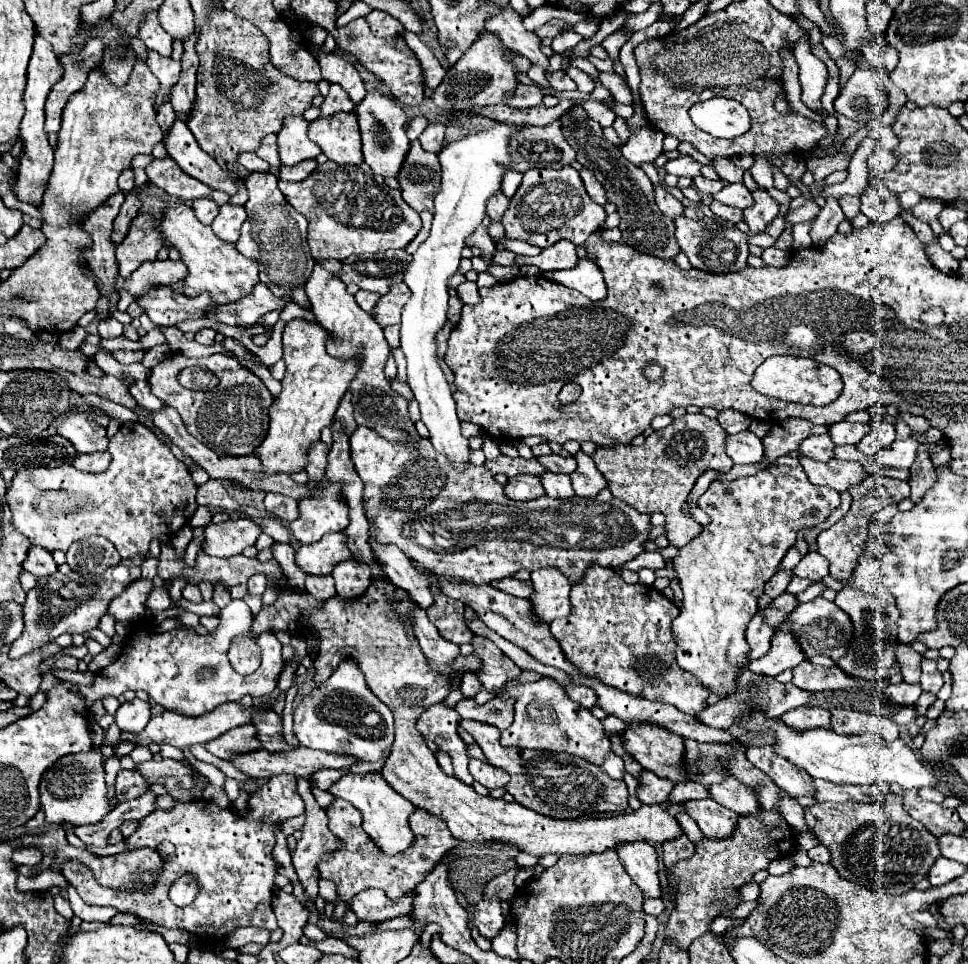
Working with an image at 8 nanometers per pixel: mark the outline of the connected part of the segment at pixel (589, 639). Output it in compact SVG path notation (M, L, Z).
M591 564L585 570L585 576L571 586L571 606L573 610L567 618L557 618L551 622L551 634L559 642L565 658L583 676L597 678L599 682L637 698L673 704L685 714L697 716L707 708L707 698L711 692L691 672L677 666L675 660L677 640L673 638L671 620L679 614L679 608L657 588L645 584L627 584L613 568Z

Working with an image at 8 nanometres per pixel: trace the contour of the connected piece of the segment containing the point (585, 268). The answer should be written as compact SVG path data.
M589 256L581 258L577 262L577 266L571 270L553 272L551 278L553 278L553 282L579 290L581 294L585 294L591 300L603 300L607 294L605 284L603 284L603 274L601 274L599 266L595 264L595 260Z

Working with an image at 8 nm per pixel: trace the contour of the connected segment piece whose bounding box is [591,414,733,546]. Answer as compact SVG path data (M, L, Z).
M685 414L685 418L677 418L667 428L653 432L643 446L603 446L597 448L591 458L615 498L629 502L629 506L643 514L661 512L667 518L663 528L671 546L683 546L683 542L689 542L689 538L701 530L701 524L683 512L695 480L707 468L729 472L733 466L733 460L725 454L725 440L727 432L717 420L703 414Z

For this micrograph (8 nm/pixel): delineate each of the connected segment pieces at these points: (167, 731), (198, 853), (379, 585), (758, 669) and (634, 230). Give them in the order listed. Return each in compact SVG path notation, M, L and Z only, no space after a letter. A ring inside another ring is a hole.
M269 698L261 706L249 706L249 708L243 708L239 702L227 702L225 706L217 706L217 710L211 710L209 714L203 714L203 716L197 716L197 718L185 718L177 712L163 712L161 716L151 716L145 730L141 730L139 734L121 734L121 740L131 740L131 742L137 742L141 746L147 746L151 742L171 744L171 746L183 750L183 748L189 748L189 746L195 746L195 744L207 744L207 742L219 738L221 734L225 734L225 732L229 732L237 726L253 722L255 714L265 712L265 710L273 710L275 702L277 702L277 698Z
M273 776L267 780L267 784L263 784L263 788L257 790L257 794L253 794L249 798L249 814L245 818L237 816L233 810L229 808L219 808L211 802L191 802L189 806L185 804L175 804L171 812L163 812L163 810L155 810L149 816L145 816L139 824L139 828L135 830L133 836L127 838L129 850L137 850L141 846L157 846L163 840L169 840L175 846L175 856L171 860L167 860L163 864L161 876L157 878L155 886L149 892L121 892L121 890L109 890L103 888L95 882L93 874L89 874L89 868L85 864L79 862L65 862L63 866L63 876L75 886L77 894L81 896L81 900L85 904L91 906L115 906L119 912L131 912L137 914L143 920L151 920L159 926L165 928L181 928L187 930L191 934L195 934L197 938L209 938L209 940L221 940L227 936L227 932L235 930L235 928L243 928L243 926L261 926L267 930L275 930L277 928L277 920L271 908L271 900L273 900L273 880L277 876L277 864L273 860L273 846L275 846L275 836L273 836L273 828L279 826L279 822L299 816L303 814L303 798L297 792L297 776ZM191 872L201 890L197 894L197 898L189 904L189 906L171 906L171 900L167 896L167 890L171 886L173 880L177 880L181 874Z
M161 542L161 554L159 554L159 566L157 566L157 576L163 580L177 580L177 578L185 578L189 584L199 584L199 582L211 582L211 584L225 584L225 586L235 586L235 584L245 584L253 574L265 574L267 576L267 584L273 584L275 590L279 592L279 598L275 600L275 604L271 606L263 606L261 612L253 618L253 632L279 632L279 630L289 630L289 622L297 622L301 636L305 636L307 640L317 636L319 638L319 652L317 652L317 664L315 664L315 684L325 684L327 678L333 676L333 672L337 670L337 666L351 656L357 664L357 668L363 672L365 682L369 686L369 690L389 706L389 710L395 716L395 742L391 746L391 754L381 770L383 778L387 780L387 784L397 790L403 798L411 800L417 808L423 808L439 818L445 820L447 828L451 830L451 834L457 840L469 840L469 842L487 842L487 840L505 840L513 846L517 846L523 852L535 854L535 856L545 856L545 854L589 854L589 852L601 852L607 848L615 848L621 842L631 842L631 840L645 840L645 842L669 842L673 838L679 838L683 834L681 824L677 822L675 816L671 816L665 808L653 804L653 806L641 806L635 812L629 814L617 814L611 818L593 818L593 820L555 820L543 814L535 814L533 810L525 810L525 806L519 806L517 802L505 802L503 798L495 800L489 796L479 796L471 786L463 784L459 778L455 776L447 776L441 772L435 754L427 748L425 738L415 730L415 722L417 718L423 714L425 708L441 702L441 698L445 698L445 690L447 690L447 682L445 678L437 678L437 674L433 674L433 670L429 670L429 664L425 662L425 656L421 654L421 648L417 646L417 638L413 634L411 628L411 618L413 616L413 608L417 608L419 604L411 598L411 594L399 586L393 586L389 580L385 578L373 578L369 588L359 596L359 598L343 598L343 596L333 596L325 602L319 602L317 598L313 598L309 592L303 590L295 590L289 588L287 584L283 584L281 580L285 580L285 574L279 566L279 562L275 558L271 558L269 562L259 562L257 558L247 558L243 554L231 556L231 558L215 558L205 554L203 550L199 550L195 566L189 566L185 562L183 556L177 556L175 546L171 542Z
M787 618L771 638L771 650L763 658L749 662L749 668L755 674L777 676L779 672L783 672L787 668L795 668L807 660L791 626L793 626L793 622Z
M573 106L567 112L567 124L563 124L563 130L565 130L565 136L569 138L569 144L577 150L577 162L581 162L583 166L591 166L587 170L591 170L595 178L603 184L607 192L607 200L617 206L617 214L621 216L619 228L623 232L621 242L657 258L673 258L677 252L681 252L681 248L677 246L677 240L673 238L675 224L671 218L663 216L659 206L655 204L653 184L649 176L641 168L633 166L621 154L619 146L613 146L611 142L605 140L601 126L595 120L587 118L583 108Z

